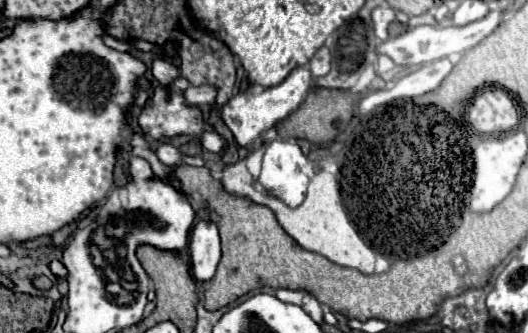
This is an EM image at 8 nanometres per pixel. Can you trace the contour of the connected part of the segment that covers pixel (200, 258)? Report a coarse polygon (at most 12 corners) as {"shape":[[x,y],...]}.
{"shape":[[199,221],[189,243],[197,281],[215,275],[221,257],[219,229]]}

